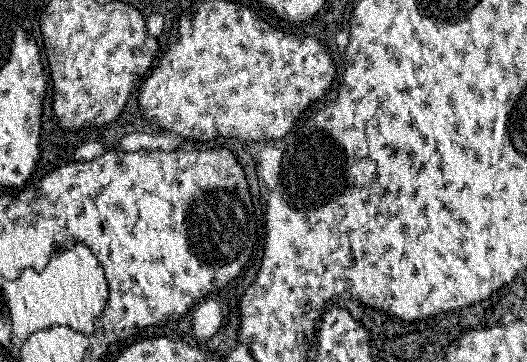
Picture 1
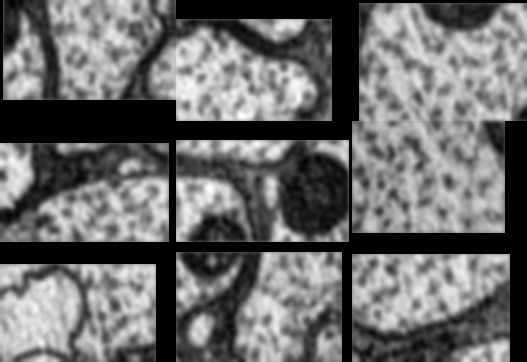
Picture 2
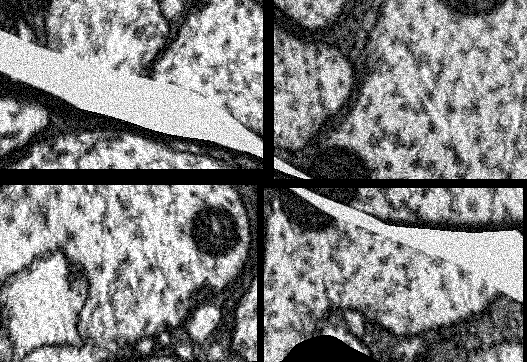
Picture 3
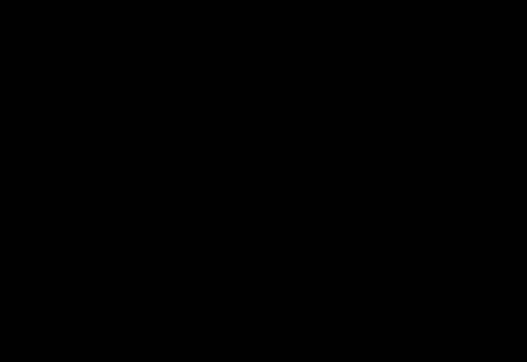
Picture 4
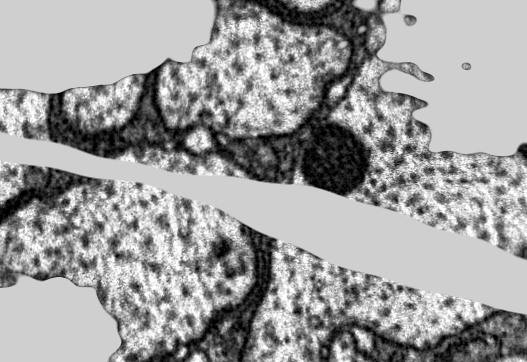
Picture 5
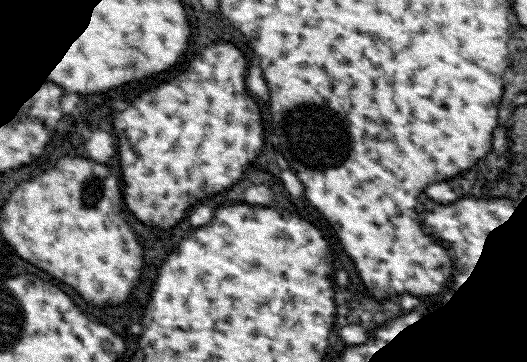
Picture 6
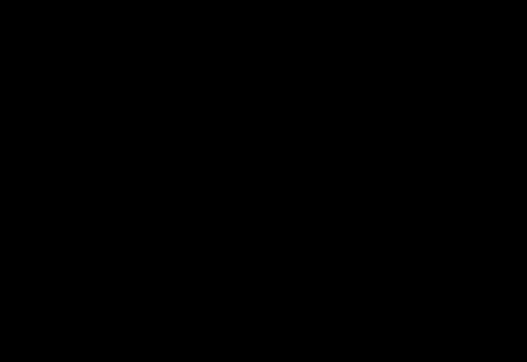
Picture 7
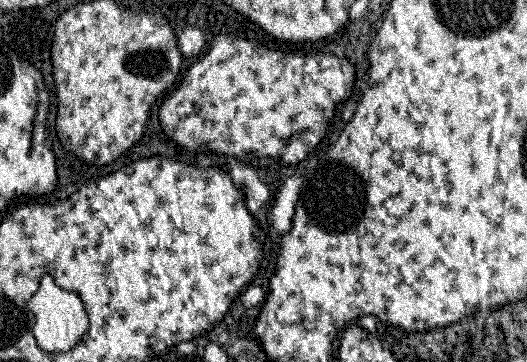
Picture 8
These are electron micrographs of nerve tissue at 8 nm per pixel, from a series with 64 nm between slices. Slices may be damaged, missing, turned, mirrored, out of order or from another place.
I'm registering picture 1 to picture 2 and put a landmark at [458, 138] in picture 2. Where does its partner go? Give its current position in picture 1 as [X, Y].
[480, 147]

